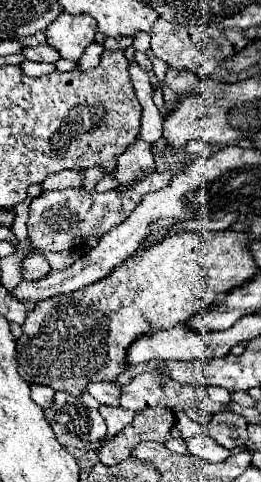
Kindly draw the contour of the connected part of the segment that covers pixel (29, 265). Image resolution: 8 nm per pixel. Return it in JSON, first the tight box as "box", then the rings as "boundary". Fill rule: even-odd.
{"box":[23,254,51,280],"boundary":[[[31,254],[23,260],[23,278],[25,280],[41,280],[49,272],[51,272],[51,268],[43,254]]]}

